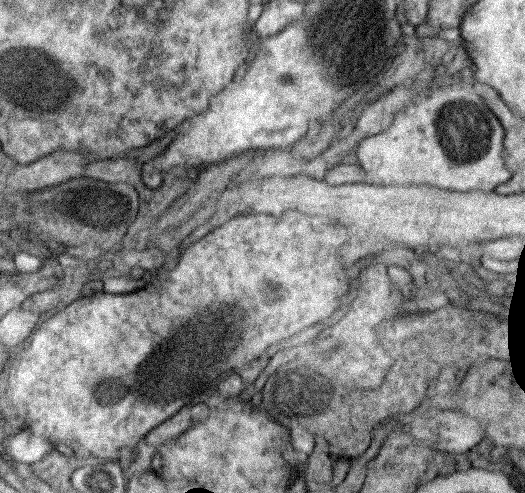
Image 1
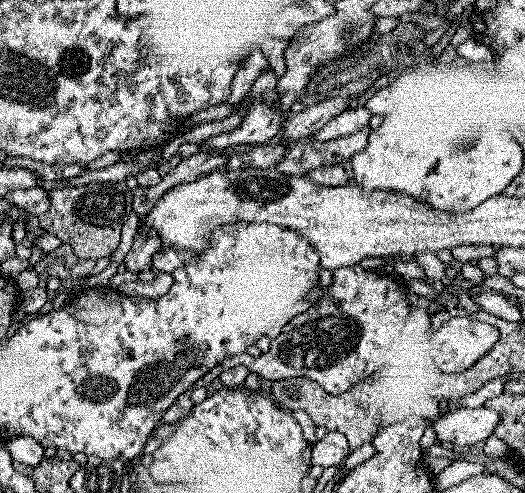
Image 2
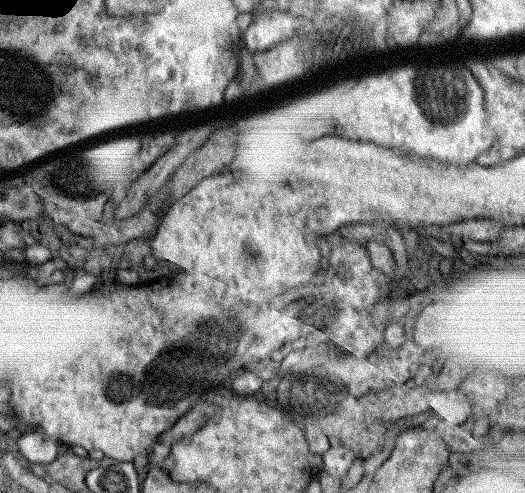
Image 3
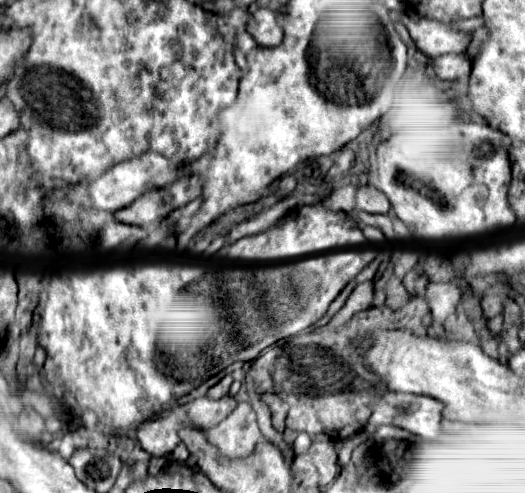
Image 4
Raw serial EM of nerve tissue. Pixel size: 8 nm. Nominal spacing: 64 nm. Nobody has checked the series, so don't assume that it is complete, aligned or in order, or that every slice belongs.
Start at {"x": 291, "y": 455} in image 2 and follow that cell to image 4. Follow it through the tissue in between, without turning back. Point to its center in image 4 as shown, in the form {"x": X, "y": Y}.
{"x": 239, "y": 435}

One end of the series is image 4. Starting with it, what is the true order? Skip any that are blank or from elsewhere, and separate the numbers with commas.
4, 1, 3, 2

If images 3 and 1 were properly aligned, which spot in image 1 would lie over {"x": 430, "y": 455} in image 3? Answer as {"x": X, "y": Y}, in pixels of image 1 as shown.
{"x": 416, "y": 454}

